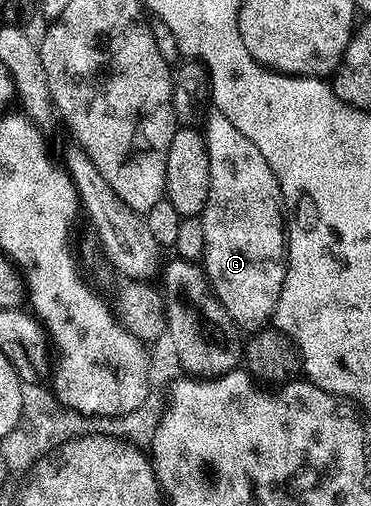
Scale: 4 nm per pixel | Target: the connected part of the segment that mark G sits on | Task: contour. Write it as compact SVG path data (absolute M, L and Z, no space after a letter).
M212 110L210 114L207 127L202 128L209 153L209 197L201 216L205 229L205 253L201 263L211 283L211 291L236 328L263 329L272 322L287 272L287 228L283 194L261 149L257 149L257 145L253 145L253 141L249 141L249 137L245 137L245 133L241 133L241 129L237 129L237 125L229 121L229 117L217 110Z

